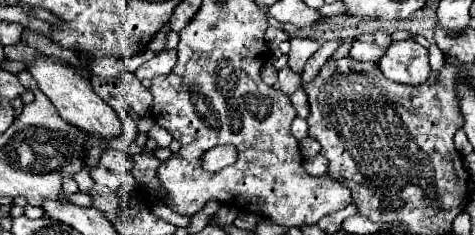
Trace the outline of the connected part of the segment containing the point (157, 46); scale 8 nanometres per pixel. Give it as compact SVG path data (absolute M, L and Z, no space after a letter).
M164 24L156 34L154 34L154 38L150 40L150 44L148 44L148 48L154 52L154 54L160 54L162 50L166 50L166 34L170 32L170 24Z

